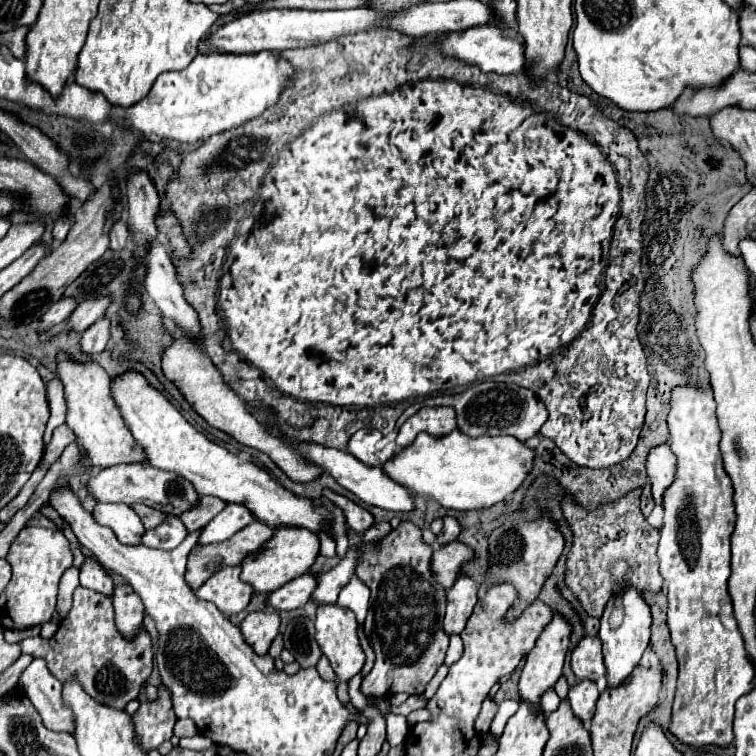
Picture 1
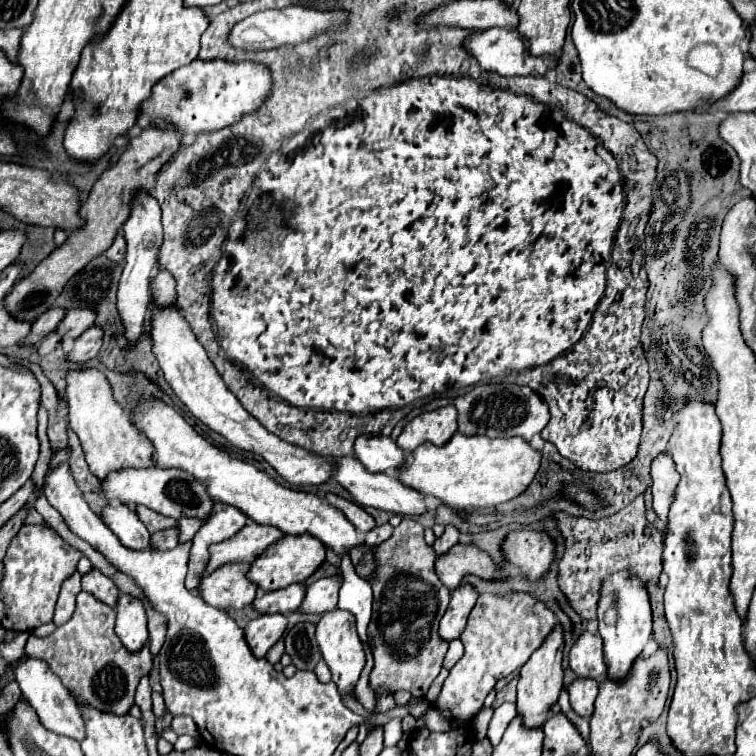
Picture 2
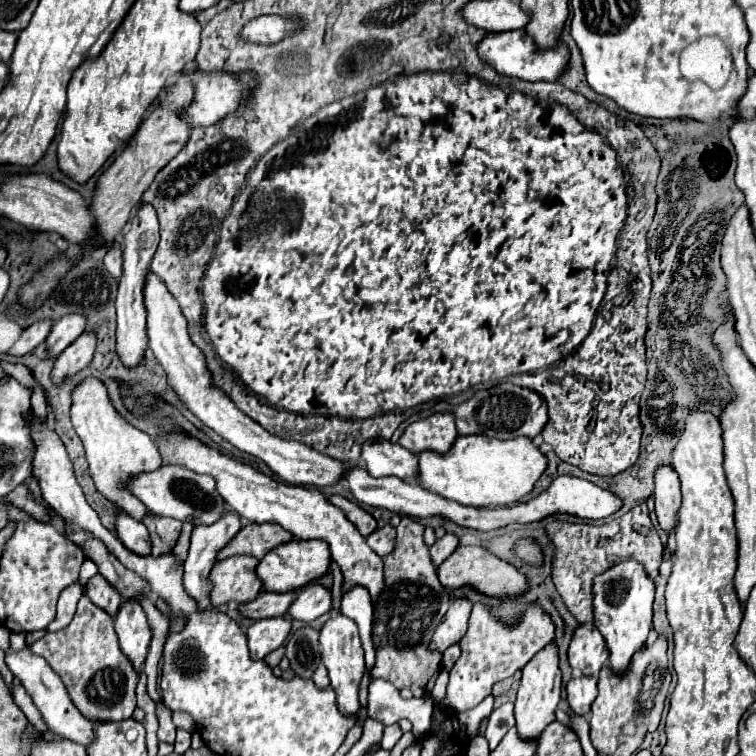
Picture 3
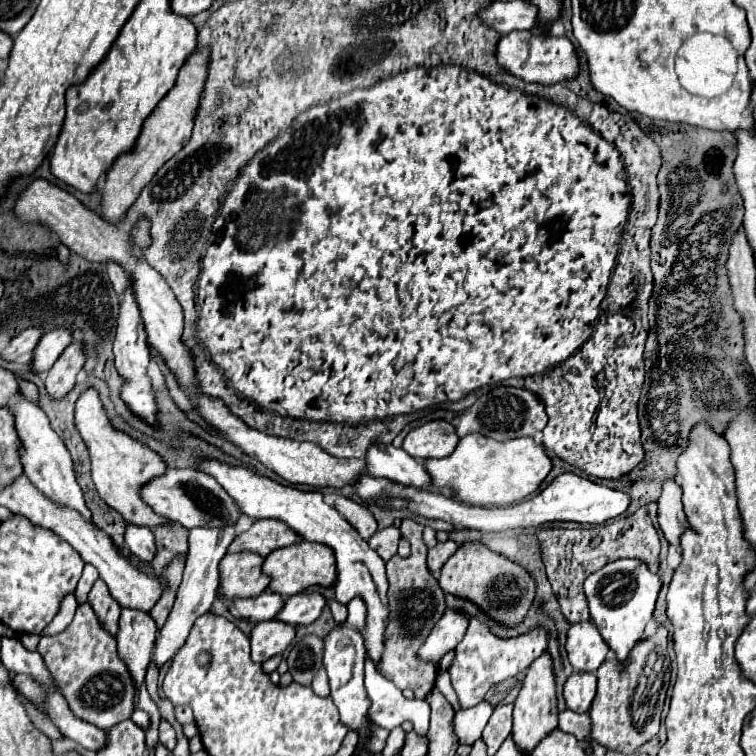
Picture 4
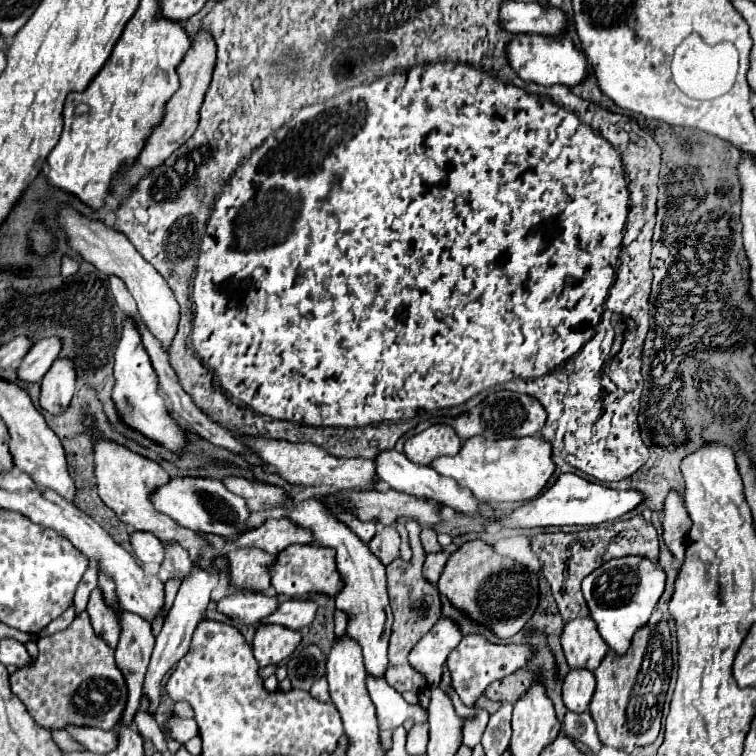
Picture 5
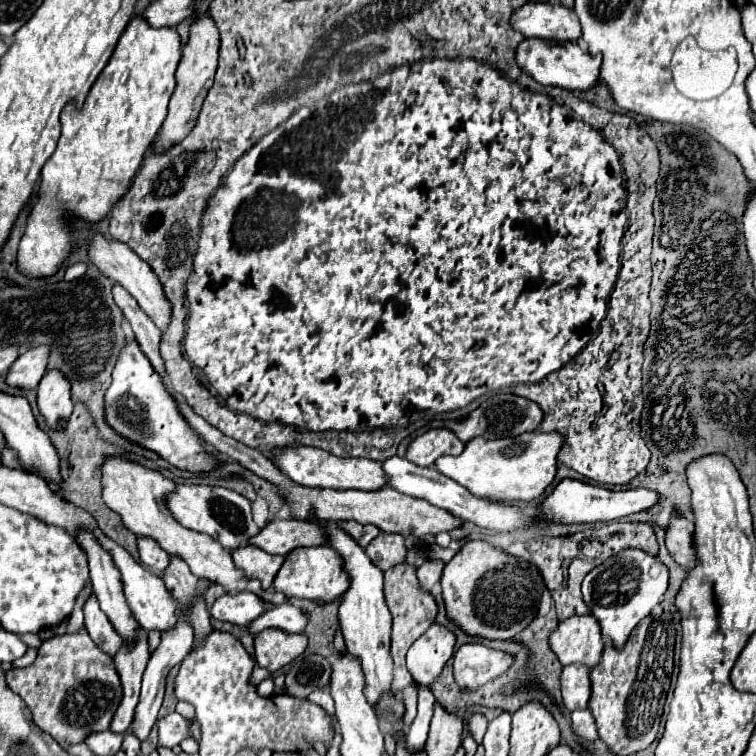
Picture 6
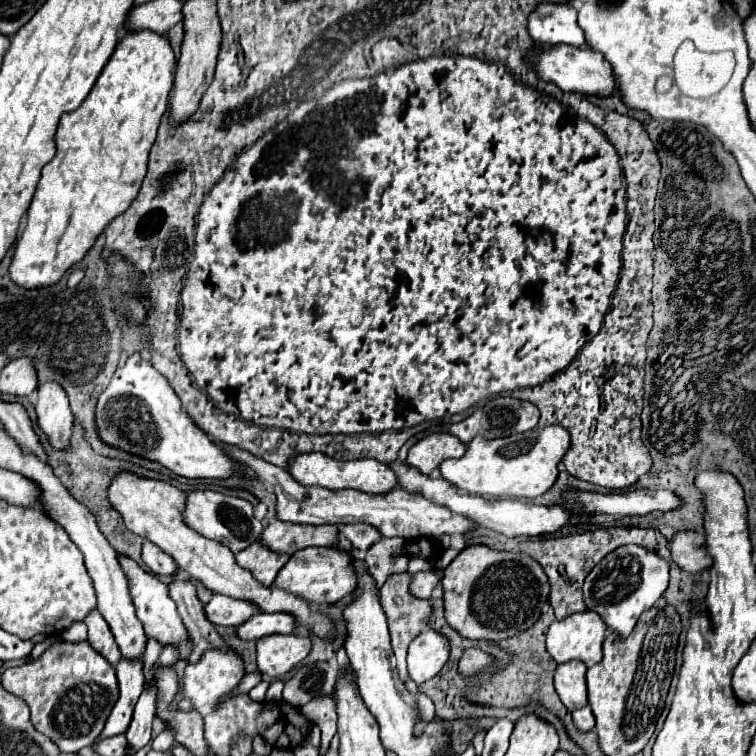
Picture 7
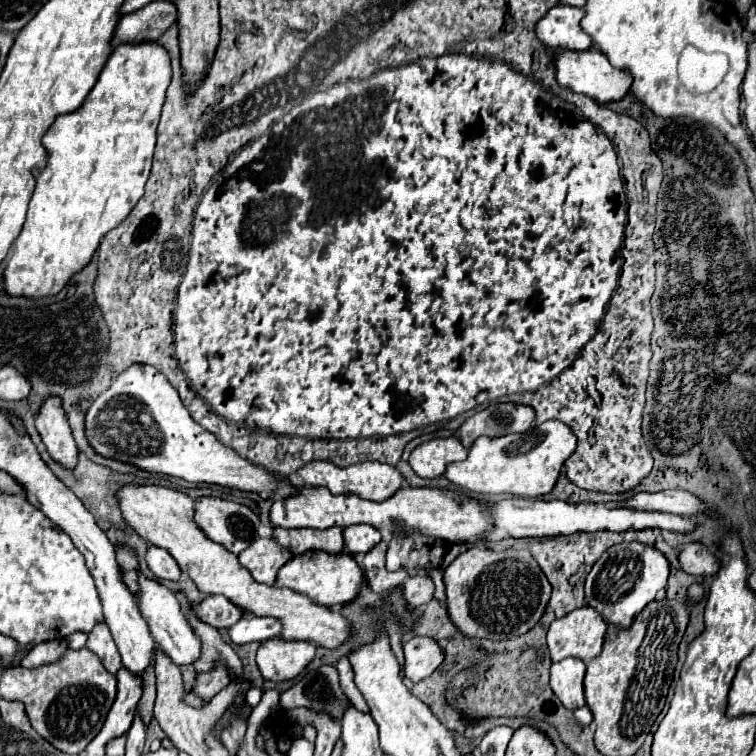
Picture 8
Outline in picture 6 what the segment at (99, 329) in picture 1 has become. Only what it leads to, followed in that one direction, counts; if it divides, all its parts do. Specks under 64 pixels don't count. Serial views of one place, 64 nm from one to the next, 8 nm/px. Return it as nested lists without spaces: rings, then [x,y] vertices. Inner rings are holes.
[[[48,372],[38,388],[38,410],[44,416],[44,422],[48,428],[58,430],[64,428],[70,414],[72,414],[72,400],[70,400],[70,384],[68,380],[64,380],[64,376],[60,376],[60,372]]]

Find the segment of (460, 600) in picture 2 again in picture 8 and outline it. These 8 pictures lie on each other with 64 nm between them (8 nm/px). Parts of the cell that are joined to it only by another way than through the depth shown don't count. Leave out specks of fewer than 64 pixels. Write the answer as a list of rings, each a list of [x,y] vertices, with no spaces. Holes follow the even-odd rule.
[[[414,636],[404,642],[404,676],[412,682],[428,678],[444,660],[444,652],[436,640]]]

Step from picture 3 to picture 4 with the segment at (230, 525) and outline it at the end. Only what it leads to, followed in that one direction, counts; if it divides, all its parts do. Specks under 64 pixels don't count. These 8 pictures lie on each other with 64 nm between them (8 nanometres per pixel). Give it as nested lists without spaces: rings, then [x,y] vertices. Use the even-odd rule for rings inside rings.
[[[234,526],[232,528],[192,528],[188,534],[188,560],[186,560],[186,568],[184,568],[184,580],[178,588],[176,594],[176,602],[174,608],[168,614],[168,620],[164,624],[164,628],[158,632],[156,638],[156,650],[154,650],[154,664],[160,670],[164,664],[168,664],[174,654],[186,644],[186,638],[192,630],[192,624],[196,622],[198,616],[206,614],[210,604],[216,598],[216,590],[218,590],[218,564],[224,558],[230,542],[234,540]]]

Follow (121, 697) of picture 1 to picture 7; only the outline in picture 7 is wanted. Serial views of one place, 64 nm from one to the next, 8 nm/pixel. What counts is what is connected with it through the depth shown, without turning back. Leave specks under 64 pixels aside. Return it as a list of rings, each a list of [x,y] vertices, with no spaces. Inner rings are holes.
[[[88,642],[52,644],[36,662],[8,668],[2,674],[2,686],[28,704],[30,720],[40,734],[48,736],[62,752],[74,754],[94,744],[118,698],[114,668]]]

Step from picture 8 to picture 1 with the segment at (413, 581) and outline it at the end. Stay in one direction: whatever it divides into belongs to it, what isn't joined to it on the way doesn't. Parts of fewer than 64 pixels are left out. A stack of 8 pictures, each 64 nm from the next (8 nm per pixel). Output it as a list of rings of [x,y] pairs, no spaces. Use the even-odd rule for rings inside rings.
[[[444,518],[444,530],[442,530],[442,534],[436,538],[436,544],[438,546],[446,546],[446,544],[450,544],[450,542],[454,542],[456,538],[458,538],[458,534],[460,534],[460,524],[454,520],[454,518]]]

